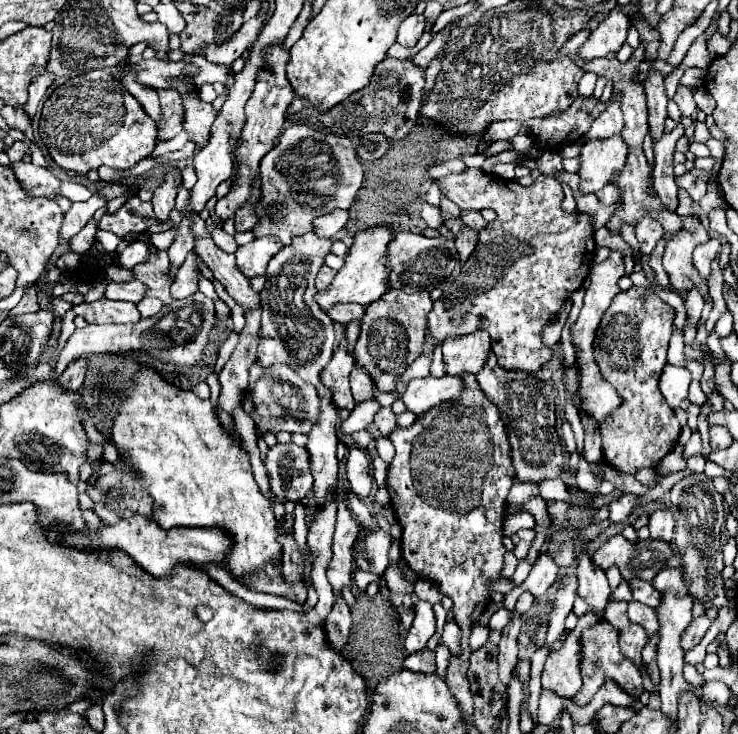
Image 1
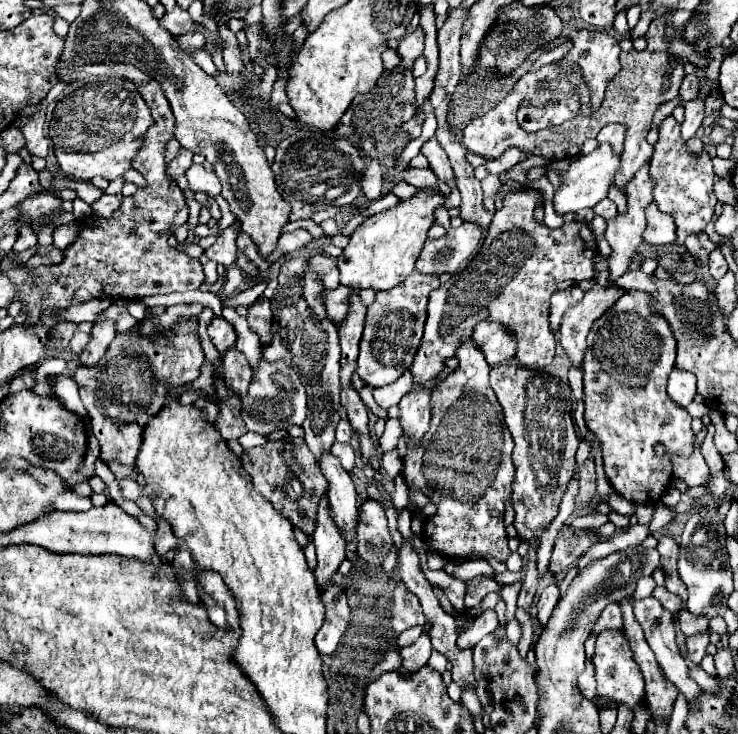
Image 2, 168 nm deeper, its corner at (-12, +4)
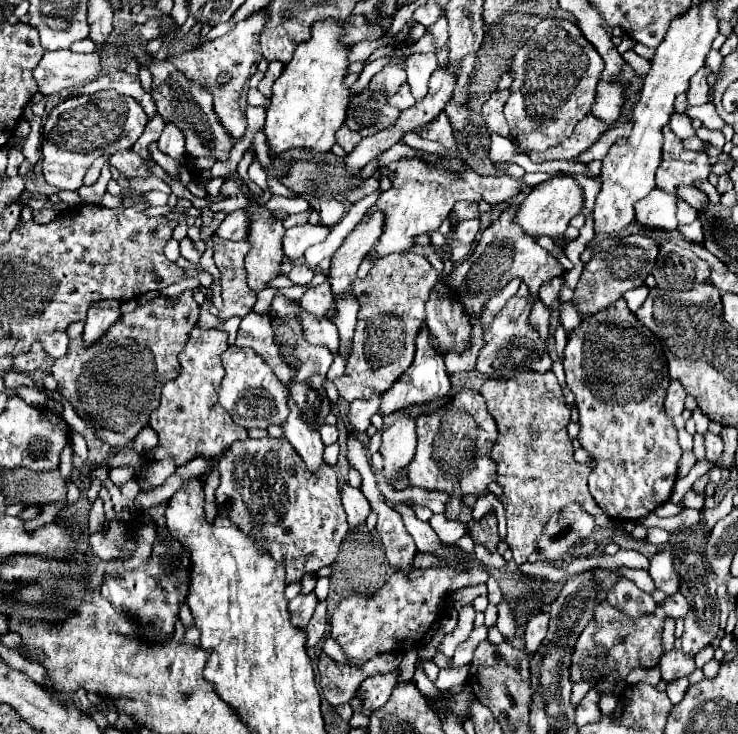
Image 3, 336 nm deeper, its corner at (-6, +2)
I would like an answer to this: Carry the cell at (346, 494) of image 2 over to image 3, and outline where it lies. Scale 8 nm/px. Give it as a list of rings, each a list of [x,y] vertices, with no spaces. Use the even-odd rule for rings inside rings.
[[[290,400],[290,416],[286,424],[282,424],[286,440],[296,448],[296,452],[302,456],[310,472],[316,472],[326,466],[322,454],[324,454],[324,444],[320,440],[318,430],[314,430],[310,424],[300,420],[298,408]]]

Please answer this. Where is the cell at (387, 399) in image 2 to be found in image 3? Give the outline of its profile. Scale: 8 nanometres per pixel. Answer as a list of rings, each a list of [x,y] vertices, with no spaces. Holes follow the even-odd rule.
[[[376,394],[370,400],[354,400],[348,412],[350,428],[354,432],[364,432],[370,426],[370,416],[380,410],[380,404],[382,404],[382,394]]]

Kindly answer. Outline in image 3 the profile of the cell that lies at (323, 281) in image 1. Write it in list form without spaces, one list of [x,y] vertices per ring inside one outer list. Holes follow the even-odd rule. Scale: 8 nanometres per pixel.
[[[294,264],[292,272],[288,274],[288,278],[294,282],[294,284],[308,284],[312,278],[314,278],[316,270],[310,268],[308,264]]]

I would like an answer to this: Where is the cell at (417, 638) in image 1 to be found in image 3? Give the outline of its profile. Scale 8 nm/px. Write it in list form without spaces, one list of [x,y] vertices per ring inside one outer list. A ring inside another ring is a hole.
[[[394,668],[392,672],[380,672],[374,676],[368,676],[362,684],[358,694],[364,698],[364,708],[362,712],[366,716],[370,716],[370,710],[378,710],[378,706],[384,706],[394,690],[394,686],[398,684],[400,678],[400,670]]]

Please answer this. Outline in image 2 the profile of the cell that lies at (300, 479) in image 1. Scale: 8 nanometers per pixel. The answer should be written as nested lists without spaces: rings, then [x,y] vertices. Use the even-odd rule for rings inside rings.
[[[282,438],[278,442],[266,442],[264,446],[244,450],[240,456],[248,476],[252,476],[252,484],[256,492],[264,496],[264,500],[272,502],[274,508],[286,516],[294,528],[302,530],[306,536],[312,536],[316,530],[316,512],[320,500],[326,496],[328,482],[322,476],[316,458],[304,444],[304,438]]]

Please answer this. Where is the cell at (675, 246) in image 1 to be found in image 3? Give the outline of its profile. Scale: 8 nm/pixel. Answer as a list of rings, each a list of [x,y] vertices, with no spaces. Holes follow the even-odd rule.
[[[670,126],[664,128],[662,154],[664,160],[656,170],[656,188],[676,196],[676,200],[682,200],[678,196],[678,186],[694,186],[694,182],[706,182],[712,172],[708,154],[692,150],[686,152],[680,138],[674,136]]]

